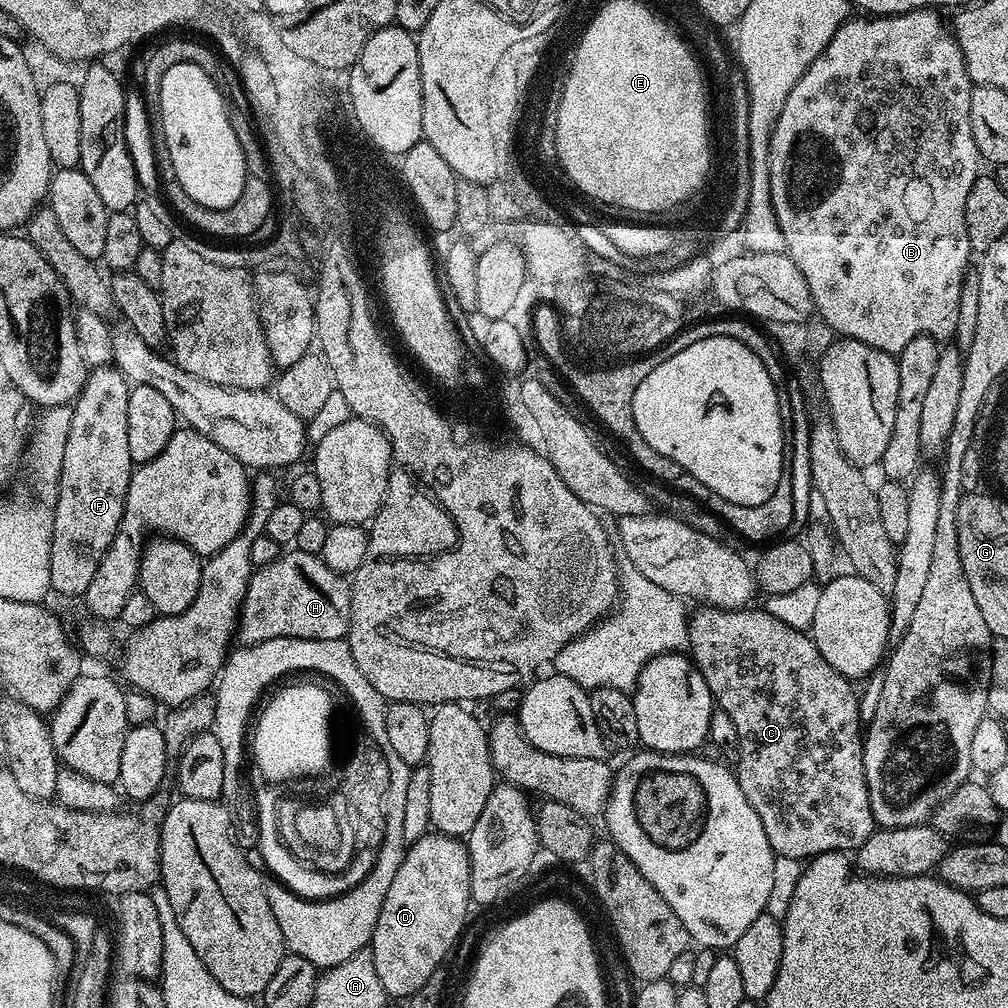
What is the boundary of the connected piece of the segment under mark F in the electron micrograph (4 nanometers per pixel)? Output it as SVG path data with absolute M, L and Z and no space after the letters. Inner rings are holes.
M112 364L93 367L74 401L66 454L62 454L50 546L51 591L83 597L94 573L110 550L124 517L126 494L134 465L126 431L128 380Z

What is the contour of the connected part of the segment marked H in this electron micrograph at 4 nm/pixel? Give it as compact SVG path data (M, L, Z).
M288 550L279 560L259 565L253 571L246 598L240 607L238 636L245 645L261 644L270 638L314 638L342 640L350 622L349 581L326 566L319 556Z

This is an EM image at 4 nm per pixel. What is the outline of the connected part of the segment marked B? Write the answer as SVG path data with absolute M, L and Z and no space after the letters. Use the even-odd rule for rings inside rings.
M935 7L919 8L918 10L902 12L898 16L872 16L871 18L860 18L864 20L855 20L855 18L845 20L842 26L838 26L834 38L830 38L826 50L822 50L822 54L818 54L818 58L814 58L814 62L810 62L806 74L802 74L802 78L798 78L794 90L790 90L790 94L782 106L782 112L778 114L778 120L770 138L770 150L768 151L770 190L772 191L772 201L776 207L778 226L784 235L784 246L790 253L792 261L798 266L798 270L802 270L802 274L806 278L810 294L816 303L816 312L819 319L825 322L837 337L857 340L866 346L874 346L878 350L893 354L900 353L906 346L906 342L914 342L914 338L919 336L931 336L937 342L947 341L944 340L947 336L948 339L955 337L959 320L960 300L966 292L964 290L964 275L968 272L968 259L973 259L974 256L966 234L966 194L970 194L970 186L974 186L977 176L981 175L982 172L982 168L980 168L982 157L978 146L974 142L974 130L970 130L970 94L974 85L970 74L966 74L964 55L952 34L949 21L943 20L936 11Z

